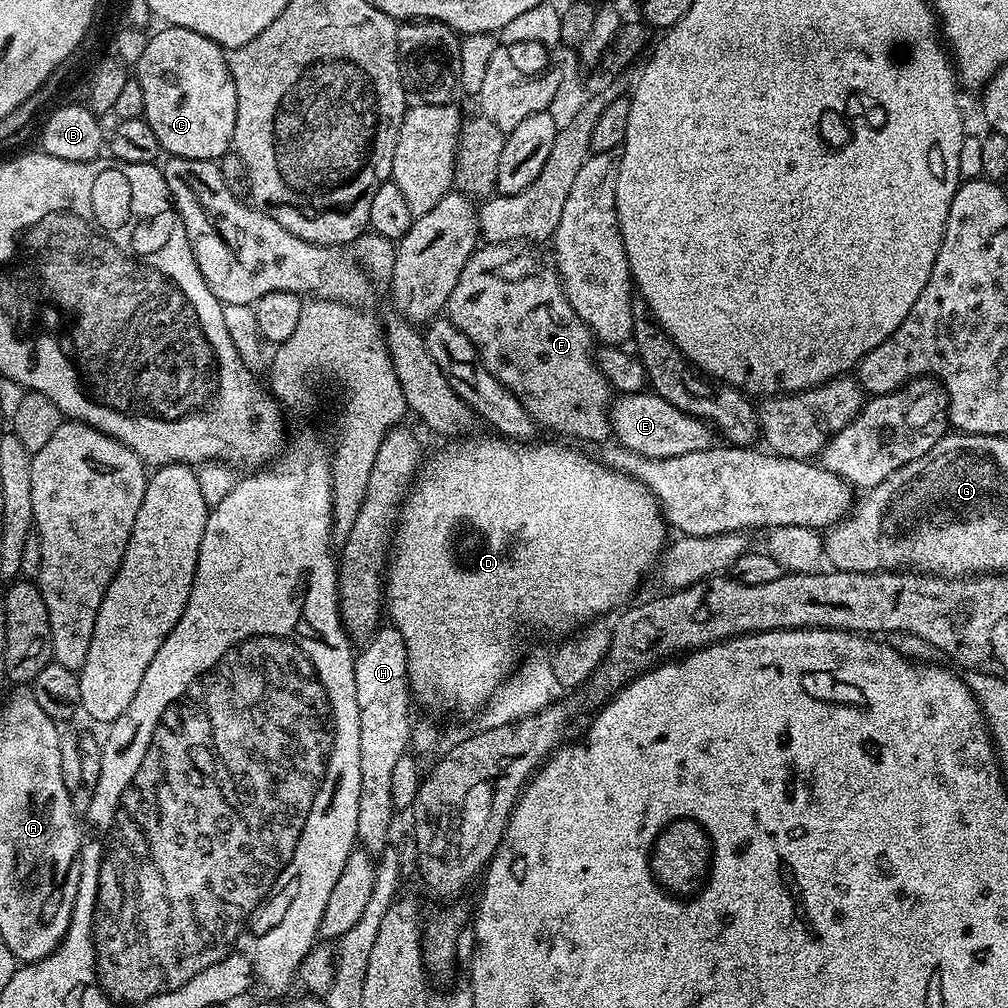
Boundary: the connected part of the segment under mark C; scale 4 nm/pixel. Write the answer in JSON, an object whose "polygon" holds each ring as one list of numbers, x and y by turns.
{"polygon":[[171,26,161,29,161,32,153,31,149,35,146,50,142,50,142,58,138,58,134,65,134,78,142,86,143,119,147,120,168,156,219,161,232,148,234,122,238,114,238,98,225,49,194,30]]}

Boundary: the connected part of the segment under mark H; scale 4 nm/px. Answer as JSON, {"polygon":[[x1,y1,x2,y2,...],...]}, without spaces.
{"polygon":[[381,626,374,638,359,649,354,682,360,711,358,750,362,770,356,839,369,853,379,854,388,845,387,830,397,811,390,798,390,778,398,758,409,751,414,723,414,716,411,716,414,700,408,682,408,651,397,628]]}

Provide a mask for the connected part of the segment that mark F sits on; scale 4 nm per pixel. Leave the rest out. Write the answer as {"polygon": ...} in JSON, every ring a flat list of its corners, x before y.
{"polygon":[[532,242,485,243,483,246,477,247,466,262,466,266,462,266,462,274,458,274,458,283,454,286,454,291,451,292,448,299,447,319,451,320,454,326,458,326,458,330,462,330,462,334,466,334,466,338,470,338,470,342,478,350,480,361,486,366,486,370,490,370,490,374,494,374,494,378,498,378,498,382,502,382,516,395,518,402,522,402,524,409,532,415,532,419,536,421,541,429,549,428,550,431,557,432,560,435,557,437,567,438,572,442,580,442,576,440,604,439,604,441,607,441,612,430,610,401,613,399,614,389,608,384,608,380,602,374,602,370,598,370,594,355,592,332,582,322,582,318,578,318,578,314,574,314,574,306,570,306,570,302,566,298,560,275,557,274,553,261,551,259,543,260,540,257,539,250,536,248,539,247]]}

